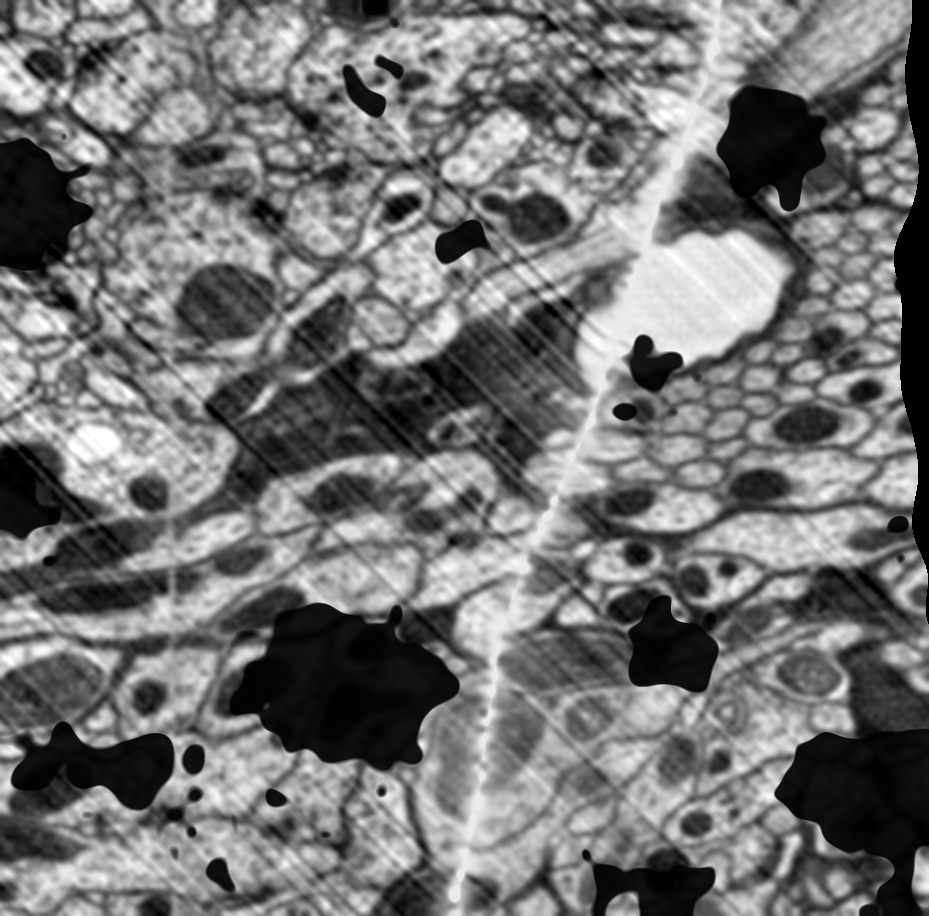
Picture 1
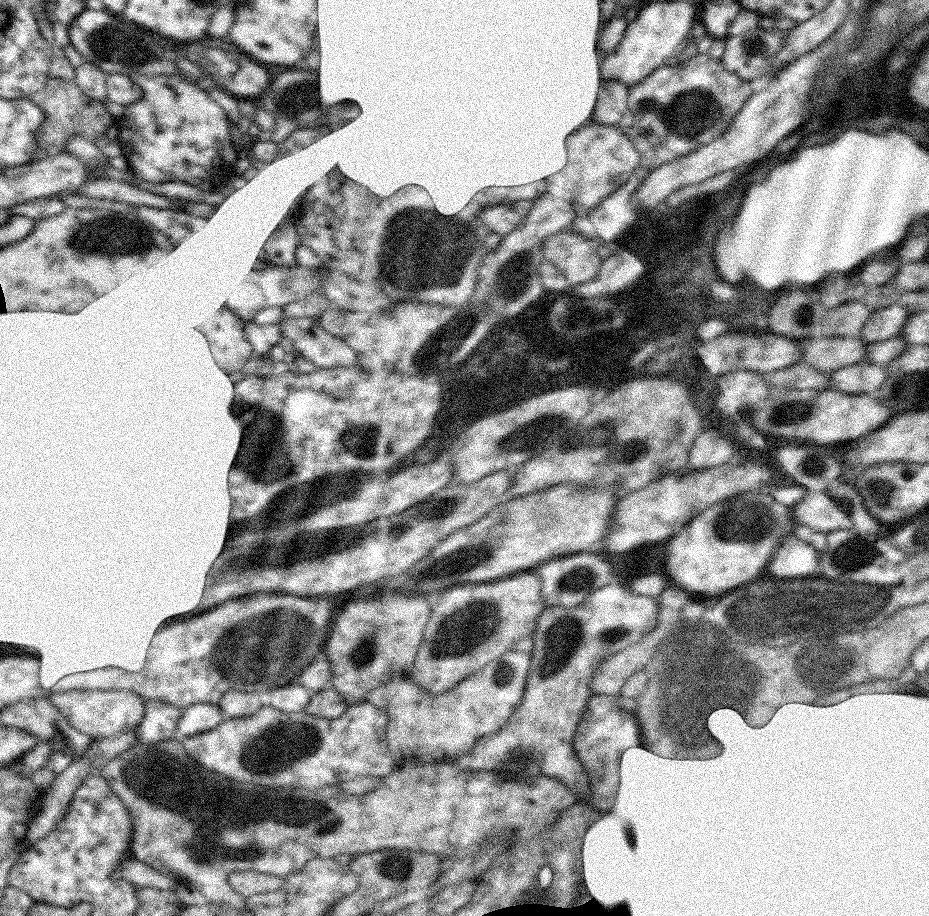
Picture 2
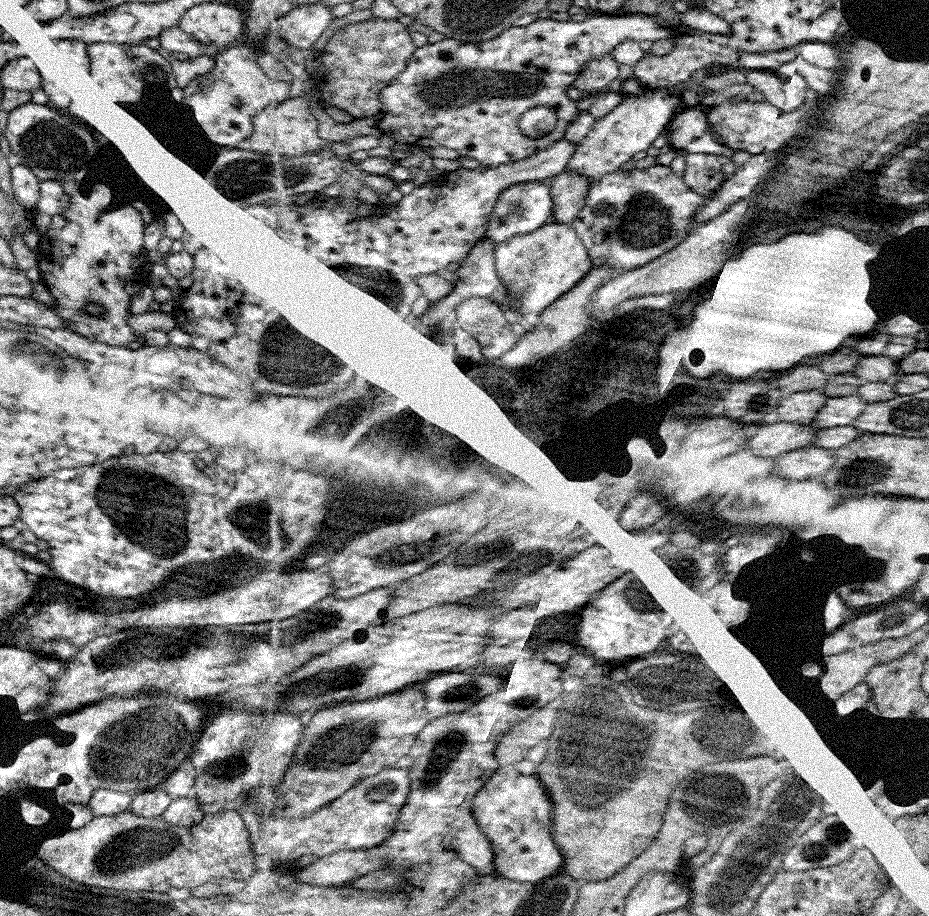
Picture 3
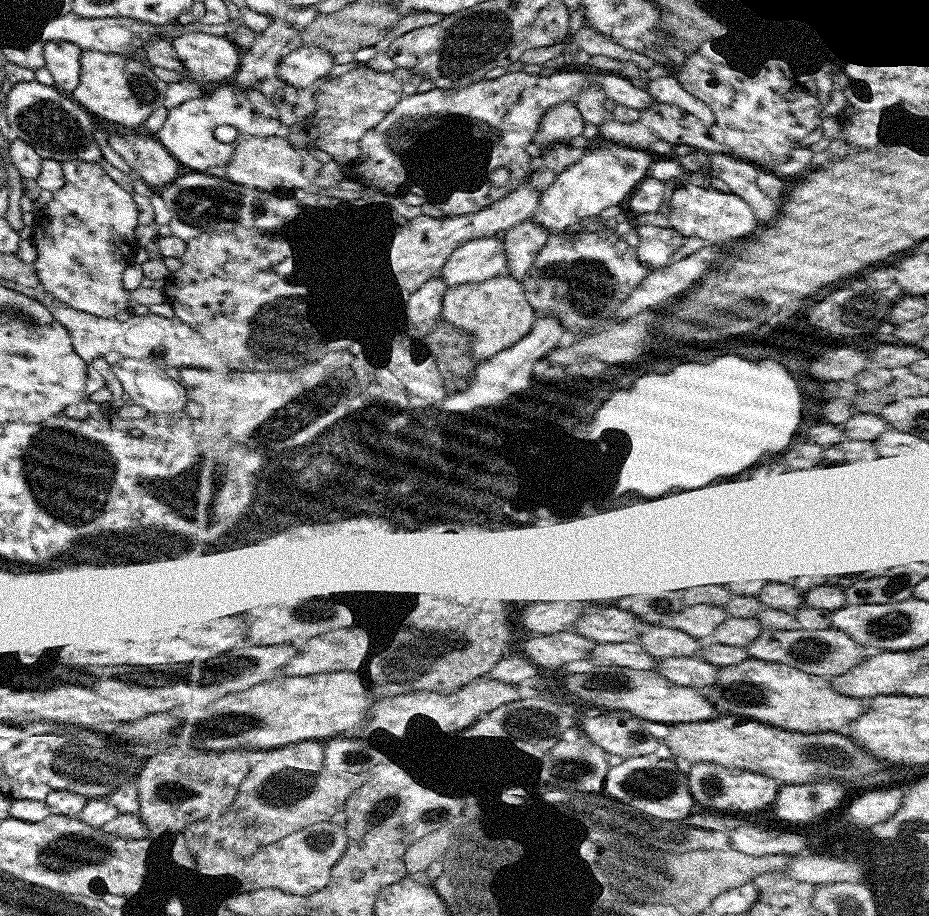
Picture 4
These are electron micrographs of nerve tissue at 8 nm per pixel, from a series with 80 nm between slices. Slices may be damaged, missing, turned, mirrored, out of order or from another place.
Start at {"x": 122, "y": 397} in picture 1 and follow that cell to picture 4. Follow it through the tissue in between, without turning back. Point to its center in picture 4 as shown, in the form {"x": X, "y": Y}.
{"x": 148, "y": 385}

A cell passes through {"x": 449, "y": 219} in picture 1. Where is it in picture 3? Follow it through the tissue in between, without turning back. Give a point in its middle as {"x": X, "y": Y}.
{"x": 571, "y": 190}

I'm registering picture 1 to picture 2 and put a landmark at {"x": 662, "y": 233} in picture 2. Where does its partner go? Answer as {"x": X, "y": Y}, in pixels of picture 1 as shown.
{"x": 497, "y": 338}

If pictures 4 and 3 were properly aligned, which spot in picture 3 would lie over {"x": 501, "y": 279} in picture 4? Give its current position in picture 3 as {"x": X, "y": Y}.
{"x": 551, "y": 222}

